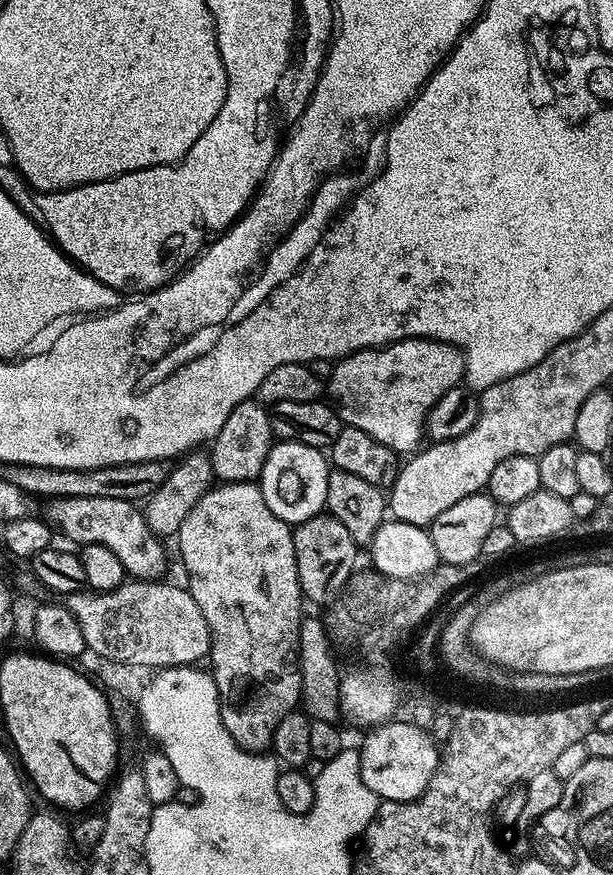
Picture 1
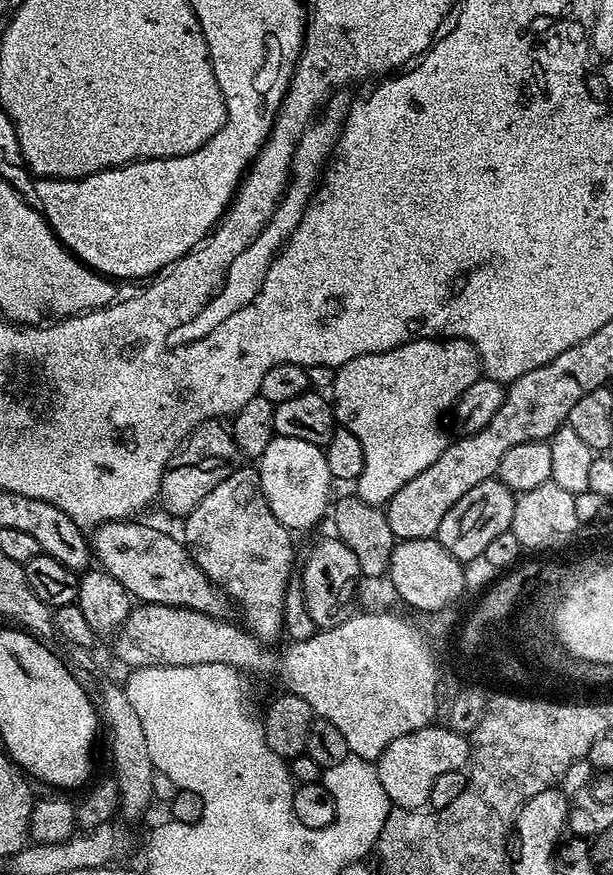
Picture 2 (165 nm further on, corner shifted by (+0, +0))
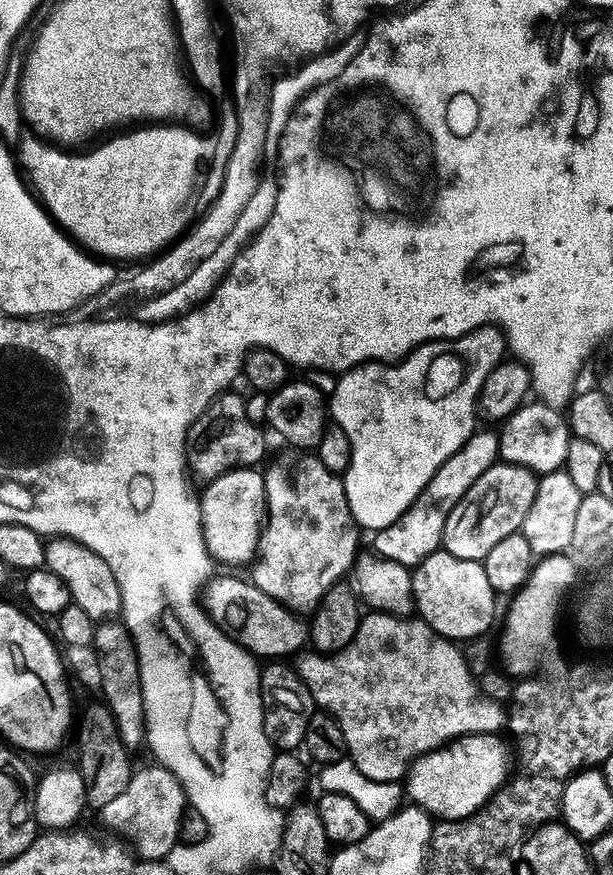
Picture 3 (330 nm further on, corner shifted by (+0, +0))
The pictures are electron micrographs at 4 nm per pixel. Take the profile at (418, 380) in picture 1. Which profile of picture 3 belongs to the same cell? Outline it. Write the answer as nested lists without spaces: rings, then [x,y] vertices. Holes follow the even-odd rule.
[[[484,324],[481,328],[474,329],[473,332],[459,336],[457,340],[430,340],[427,344],[420,344],[414,351],[395,362],[359,364],[358,367],[350,368],[347,372],[341,372],[337,375],[337,385],[330,395],[330,416],[335,427],[346,430],[346,438],[350,438],[350,450],[352,451],[350,466],[343,472],[342,479],[346,490],[346,502],[361,529],[379,530],[394,523],[415,502],[418,494],[426,486],[426,482],[430,482],[430,478],[434,478],[438,466],[442,466],[442,462],[446,462],[446,458],[450,458],[472,437],[473,432],[477,431],[478,424],[476,424],[476,420],[478,421],[480,391],[486,382],[486,378],[490,378],[492,371],[502,363],[505,356],[506,341],[503,332],[491,324]]]

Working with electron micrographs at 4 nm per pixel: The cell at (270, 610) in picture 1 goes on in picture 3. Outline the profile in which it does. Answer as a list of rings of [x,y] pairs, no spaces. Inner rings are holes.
[[[234,468],[231,472],[222,474],[218,478],[207,483],[208,488],[199,497],[200,521],[204,531],[204,541],[208,547],[213,561],[224,564],[251,565],[258,555],[260,546],[260,533],[266,519],[266,497],[264,495],[264,472],[251,468]]]

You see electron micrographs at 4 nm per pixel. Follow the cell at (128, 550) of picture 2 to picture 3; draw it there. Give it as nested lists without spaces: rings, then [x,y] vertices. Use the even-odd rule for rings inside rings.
[[[213,575],[202,588],[204,613],[236,644],[257,658],[288,658],[309,643],[310,628],[297,613],[282,606],[270,594],[262,594],[251,579],[240,576]]]

